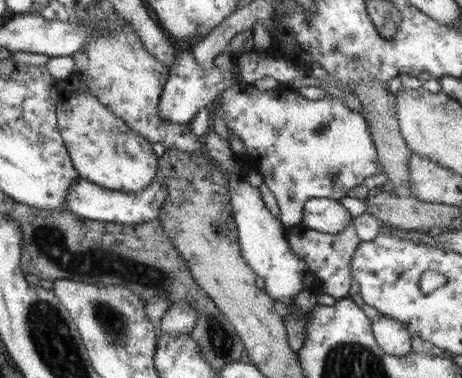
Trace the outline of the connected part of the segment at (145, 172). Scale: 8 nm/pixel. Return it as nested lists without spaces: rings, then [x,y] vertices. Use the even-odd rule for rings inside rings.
[[[77,74],[59,82],[57,94],[58,129],[80,178],[126,193],[137,193],[153,182],[159,157],[155,155],[152,144],[89,93]]]

